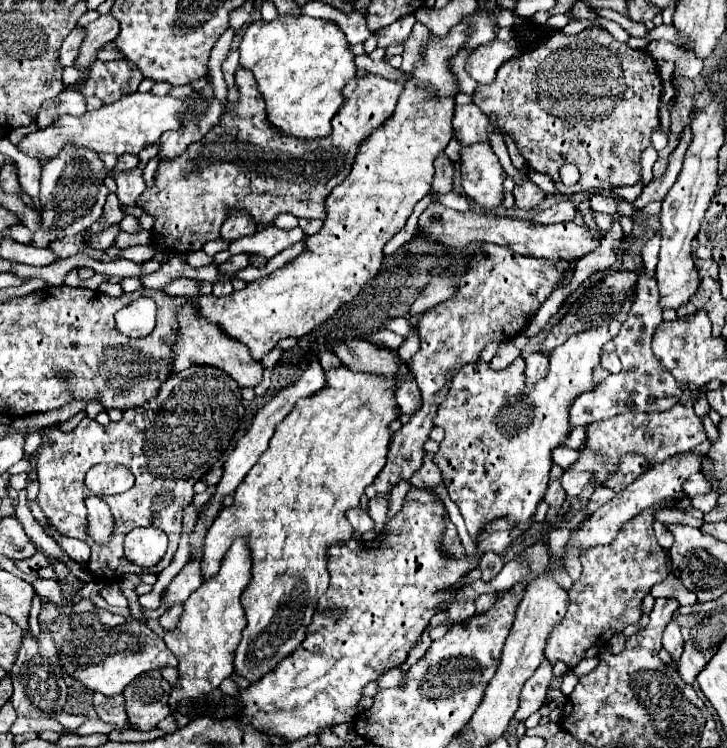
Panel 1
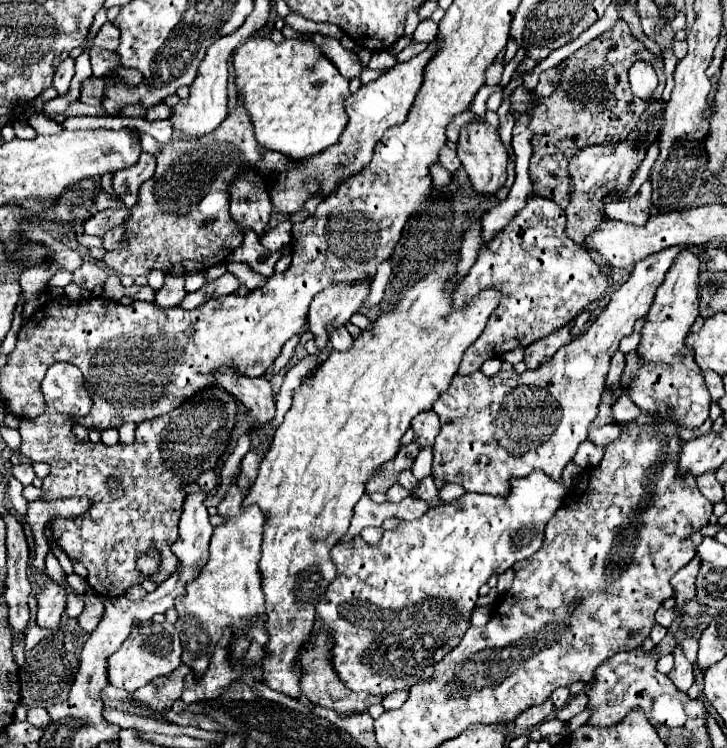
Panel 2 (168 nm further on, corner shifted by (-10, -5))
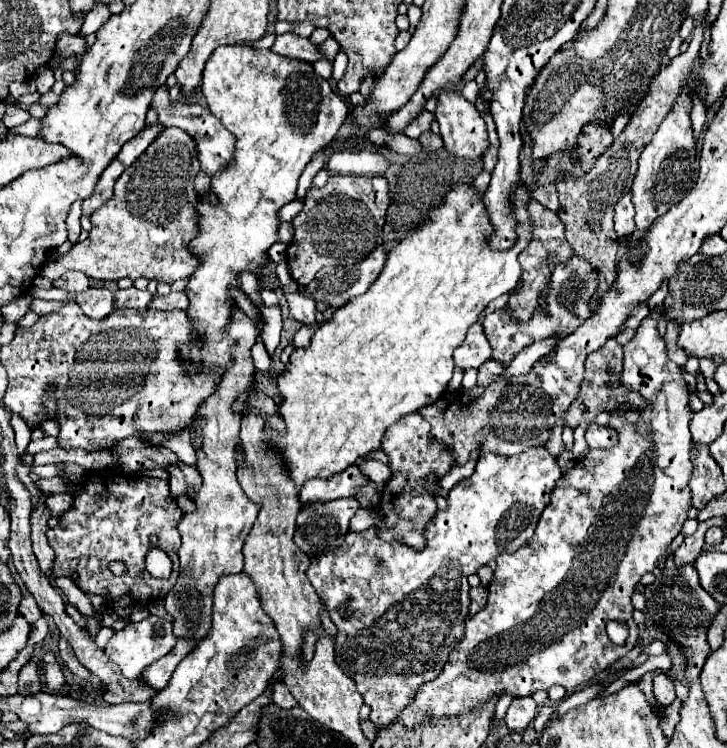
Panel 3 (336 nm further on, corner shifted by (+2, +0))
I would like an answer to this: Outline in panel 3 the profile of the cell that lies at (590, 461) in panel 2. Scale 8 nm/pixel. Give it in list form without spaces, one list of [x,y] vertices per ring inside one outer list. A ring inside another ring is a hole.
[[[592,422],[586,430],[586,442],[590,448],[612,448],[618,442],[618,432],[610,426],[600,426]]]

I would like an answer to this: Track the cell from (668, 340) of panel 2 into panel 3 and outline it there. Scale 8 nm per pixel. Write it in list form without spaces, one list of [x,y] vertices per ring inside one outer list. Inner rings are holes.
[[[658,306],[656,312],[650,312],[650,316],[648,316],[648,318],[640,324],[640,328],[636,330],[636,336],[624,346],[624,372],[622,372],[622,382],[624,382],[624,386],[628,386],[628,388],[632,388],[632,390],[638,390],[638,392],[646,398],[646,402],[648,402],[646,410],[640,412],[640,414],[642,414],[640,422],[638,422],[638,424],[628,424],[626,420],[620,418],[620,414],[624,414],[626,410],[614,410],[614,412],[612,412],[612,418],[610,418],[610,428],[618,430],[618,434],[620,434],[618,446],[608,448],[608,450],[590,450],[588,456],[576,460],[576,466],[574,466],[572,470],[568,470],[568,472],[558,480],[558,484],[556,484],[556,488],[554,488],[554,492],[552,492],[552,502],[544,508],[544,512],[542,512],[542,516],[540,516],[540,520],[538,520],[538,526],[536,526],[534,536],[532,536],[524,546],[520,546],[516,552],[512,552],[512,554],[502,552],[502,554],[496,558],[498,566],[496,566],[494,576],[492,576],[492,582],[490,582],[490,586],[488,586],[490,596],[488,596],[486,608],[484,608],[480,614],[476,614],[474,618],[466,620],[466,638],[450,652],[448,662],[446,662],[446,666],[444,666],[444,672],[442,672],[436,680],[424,684],[424,686],[420,688],[420,692],[416,694],[416,700],[414,700],[406,710],[402,710],[400,722],[402,722],[404,726],[412,728],[414,724],[424,722],[424,718],[430,716],[430,714],[432,714],[432,716],[444,716],[444,714],[446,714],[446,716],[456,716],[456,714],[464,714],[464,712],[474,710],[476,706],[480,706],[480,702],[486,702],[488,698],[500,696],[500,694],[504,694],[504,692],[510,692],[510,694],[514,694],[516,698],[520,698],[520,696],[532,696],[536,690],[548,690],[550,686],[560,684],[560,686],[566,688],[568,694],[572,694],[572,692],[576,692],[578,688],[582,688],[584,684],[594,682],[608,666],[612,666],[616,660],[620,660],[624,654],[628,654],[628,652],[634,648],[634,644],[636,644],[636,640],[638,640],[638,626],[636,626],[636,622],[632,620],[632,610],[634,610],[634,606],[632,606],[632,602],[630,602],[630,596],[632,596],[632,592],[634,592],[634,586],[640,582],[642,574],[652,572],[654,566],[656,566],[656,562],[658,562],[658,558],[660,558],[662,554],[668,552],[668,544],[680,534],[682,524],[686,522],[686,512],[690,510],[690,490],[688,490],[688,480],[690,480],[690,476],[692,476],[692,462],[690,462],[692,438],[690,438],[690,430],[688,430],[688,424],[690,424],[690,418],[692,418],[692,412],[688,410],[688,398],[690,398],[690,394],[686,392],[686,382],[684,382],[684,378],[682,378],[682,374],[680,374],[680,366],[674,364],[674,362],[666,356],[666,344],[664,344],[664,340],[658,336],[656,322],[658,322],[658,316],[660,316],[660,314],[664,314],[662,306]],[[610,620],[624,622],[626,628],[628,628],[628,638],[626,638],[626,642],[624,642],[622,646],[614,644],[614,642],[608,638],[606,624],[608,624]]]

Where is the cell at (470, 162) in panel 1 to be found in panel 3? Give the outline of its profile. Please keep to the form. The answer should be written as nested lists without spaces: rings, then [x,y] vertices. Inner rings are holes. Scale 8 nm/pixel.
[[[444,90],[438,96],[436,104],[436,120],[440,124],[440,136],[444,140],[444,148],[460,158],[478,158],[486,152],[488,148],[488,134],[486,134],[486,124],[478,110],[474,108],[472,102],[468,102],[460,92],[456,90]]]

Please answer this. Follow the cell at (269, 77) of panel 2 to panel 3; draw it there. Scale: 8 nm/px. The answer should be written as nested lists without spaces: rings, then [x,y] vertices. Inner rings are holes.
[[[240,44],[240,46],[220,46],[220,48],[216,48],[214,54],[210,56],[210,60],[206,62],[200,90],[202,90],[202,94],[206,96],[208,110],[210,110],[218,120],[222,120],[222,124],[226,124],[226,128],[236,136],[236,146],[234,146],[234,158],[232,158],[232,162],[230,162],[226,168],[222,168],[220,172],[216,172],[216,174],[212,176],[212,184],[210,184],[210,188],[208,188],[208,194],[214,194],[214,196],[216,196],[216,204],[210,204],[210,202],[208,202],[208,194],[206,194],[206,196],[200,196],[198,202],[196,202],[196,212],[198,212],[198,236],[196,236],[194,240],[190,240],[190,244],[188,244],[190,254],[196,256],[196,258],[200,260],[200,264],[198,264],[198,268],[194,270],[194,274],[190,276],[190,280],[188,280],[188,284],[186,284],[186,288],[184,288],[184,292],[188,294],[188,300],[190,300],[190,306],[186,308],[186,316],[188,316],[188,320],[190,320],[190,324],[192,324],[194,342],[190,342],[190,344],[178,348],[178,350],[180,350],[180,360],[186,360],[186,362],[190,362],[190,364],[204,364],[206,368],[220,366],[224,372],[220,374],[220,384],[218,384],[216,392],[210,394],[206,400],[202,400],[202,404],[198,406],[198,410],[196,410],[196,414],[194,414],[194,430],[198,432],[198,436],[196,436],[196,440],[194,440],[194,448],[196,448],[196,452],[198,452],[198,450],[204,452],[204,458],[198,458],[198,460],[196,460],[196,470],[198,470],[200,476],[202,476],[202,486],[200,486],[198,490],[188,490],[188,496],[194,500],[196,510],[184,514],[184,518],[182,518],[180,524],[178,524],[178,530],[180,530],[180,534],[182,534],[182,546],[180,546],[180,550],[178,550],[178,556],[180,556],[180,576],[178,576],[176,588],[172,588],[172,590],[168,592],[168,598],[164,600],[164,602],[166,602],[168,614],[174,616],[174,622],[172,622],[174,634],[176,634],[176,636],[184,636],[184,638],[200,638],[200,632],[208,632],[208,630],[210,630],[208,620],[198,618],[198,616],[212,616],[212,594],[214,594],[214,588],[216,588],[216,582],[220,580],[220,576],[224,576],[224,574],[238,574],[238,572],[242,570],[242,566],[244,566],[242,544],[244,544],[244,538],[246,538],[248,530],[252,528],[252,522],[256,520],[256,514],[258,514],[258,506],[244,494],[244,490],[242,490],[242,486],[240,486],[240,482],[238,482],[238,478],[236,478],[236,470],[238,470],[236,454],[240,452],[240,420],[242,420],[244,414],[238,412],[238,410],[234,410],[232,404],[238,402],[244,394],[248,396],[248,392],[254,390],[254,374],[256,374],[256,368],[254,368],[254,362],[252,362],[250,348],[252,348],[252,346],[256,344],[256,340],[260,338],[262,328],[264,328],[264,320],[262,320],[262,316],[258,316],[258,318],[260,318],[258,322],[252,320],[252,318],[248,318],[248,316],[238,308],[236,300],[234,300],[232,294],[230,294],[230,288],[240,288],[238,276],[240,276],[242,272],[252,272],[252,274],[256,274],[256,276],[258,276],[258,288],[260,288],[260,290],[266,288],[266,286],[270,286],[270,284],[280,284],[274,266],[268,266],[270,260],[268,260],[268,254],[266,254],[268,248],[270,248],[272,244],[278,242],[278,228],[280,228],[280,216],[278,216],[278,212],[280,212],[280,208],[282,208],[284,204],[296,200],[298,178],[300,178],[302,170],[306,168],[308,160],[312,160],[312,156],[314,156],[320,148],[324,148],[328,142],[332,142],[332,140],[336,138],[338,128],[344,124],[344,120],[346,120],[346,116],[348,116],[348,106],[344,104],[344,100],[342,100],[338,94],[334,94],[334,90],[330,88],[328,80],[320,78],[320,76],[312,70],[312,66],[310,66],[308,62],[302,62],[302,60],[290,60],[290,58],[278,56],[278,54],[274,54],[272,50],[254,50],[254,48],[248,46],[248,44]]]

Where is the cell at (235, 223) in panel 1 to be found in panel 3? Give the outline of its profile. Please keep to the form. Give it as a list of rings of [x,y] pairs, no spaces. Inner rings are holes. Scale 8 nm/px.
[[[166,84],[160,86],[160,90],[156,90],[156,96],[152,98],[150,106],[156,110],[162,126],[182,128],[184,132],[188,132],[194,138],[196,148],[198,148],[200,166],[208,176],[212,176],[212,174],[216,174],[216,170],[222,170],[224,166],[228,166],[228,160],[232,162],[232,146],[236,144],[236,138],[232,138],[232,134],[222,126],[222,122],[208,108],[200,106],[198,102],[194,102],[190,98],[182,98],[178,102],[172,102]]]

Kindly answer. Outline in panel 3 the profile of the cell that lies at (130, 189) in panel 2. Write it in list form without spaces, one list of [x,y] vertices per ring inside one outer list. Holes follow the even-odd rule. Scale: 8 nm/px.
[[[152,124],[150,128],[140,130],[140,134],[136,134],[132,140],[128,140],[128,142],[122,146],[122,150],[120,150],[120,154],[118,154],[118,160],[120,160],[124,166],[130,166],[130,164],[156,140],[158,134],[160,134],[158,124]]]

